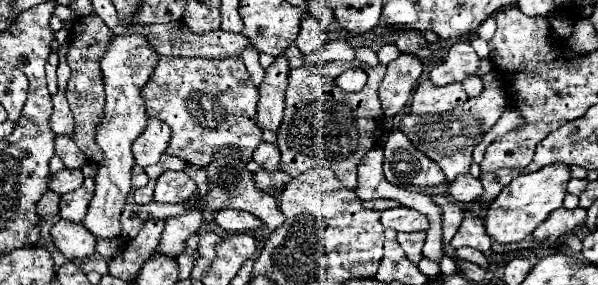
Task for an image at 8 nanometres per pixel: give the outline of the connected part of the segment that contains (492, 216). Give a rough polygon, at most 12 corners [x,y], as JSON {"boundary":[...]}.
{"boundary":[[570,168],[518,176],[488,206],[486,234],[520,242],[562,206]]}

